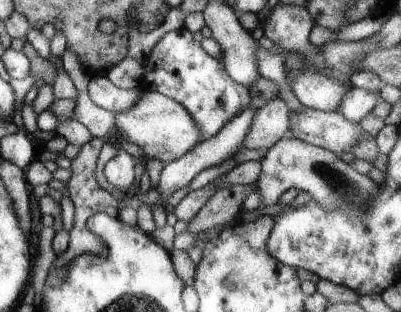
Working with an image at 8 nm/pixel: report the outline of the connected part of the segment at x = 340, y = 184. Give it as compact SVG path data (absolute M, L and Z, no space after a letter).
M286 136L279 139L261 159L261 174L257 179L263 207L274 205L289 189L306 191L312 201L323 205L324 210L342 212L347 218L362 218L363 211L379 194L380 185L370 176L360 174L351 164L327 149Z

